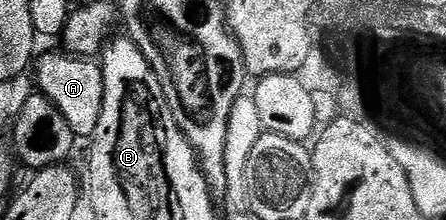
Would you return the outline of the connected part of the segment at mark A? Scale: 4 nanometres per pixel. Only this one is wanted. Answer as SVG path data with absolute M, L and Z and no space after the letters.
M67 51L59 52L60 53L48 53L41 61L39 58L39 60L35 62L35 84L38 86L39 92L43 94L43 96L48 97L50 103L54 103L54 107L58 107L58 111L62 111L66 123L70 123L70 127L77 138L90 139L94 135L94 131L98 127L98 119L102 115L102 99L104 98L102 71L95 60L86 57L78 57Z

